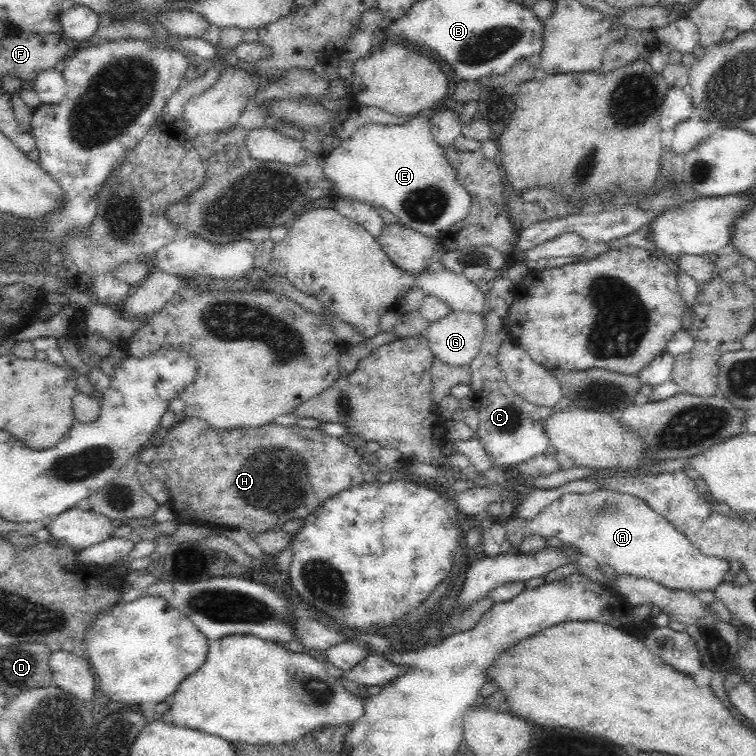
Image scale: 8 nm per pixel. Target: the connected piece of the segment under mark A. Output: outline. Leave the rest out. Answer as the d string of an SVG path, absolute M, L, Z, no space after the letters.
M608 489L593 493L566 493L542 510L527 526L532 535L556 537L578 554L608 566L617 576L650 579L670 590L714 590L728 572L728 561L706 556L679 530L644 501Z

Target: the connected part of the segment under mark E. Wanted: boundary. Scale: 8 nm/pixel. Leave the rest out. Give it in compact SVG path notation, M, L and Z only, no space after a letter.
M429 112L418 114L402 124L366 124L324 156L323 171L326 179L336 188L337 198L362 202L370 207L381 207L392 213L404 225L430 238L441 238L452 225L469 214L470 194L456 180L456 169L444 157L444 149L436 144L431 133Z

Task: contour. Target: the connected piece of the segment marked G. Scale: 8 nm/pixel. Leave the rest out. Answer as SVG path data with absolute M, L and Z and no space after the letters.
M452 311L446 318L430 323L424 335L434 358L450 366L468 366L478 356L485 337L484 316Z

